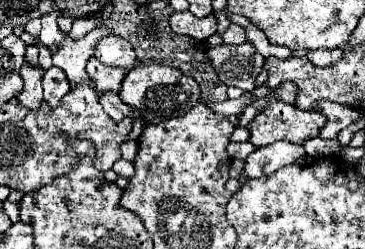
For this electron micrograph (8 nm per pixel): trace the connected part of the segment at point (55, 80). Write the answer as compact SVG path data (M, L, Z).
M49 67L45 71L43 77L43 89L45 89L45 101L49 101L49 105L57 105L61 101L61 97L67 93L67 89L71 89L71 83L67 81L63 69L59 67Z

